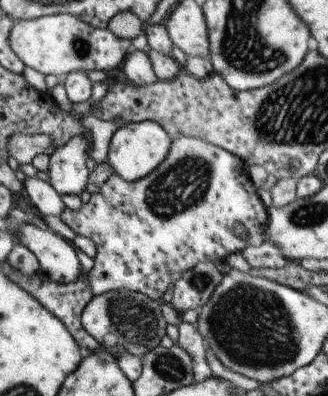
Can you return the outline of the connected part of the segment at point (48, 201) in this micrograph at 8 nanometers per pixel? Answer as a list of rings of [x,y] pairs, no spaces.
[[[37,176],[27,177],[24,180],[24,191],[33,207],[40,211],[40,216],[59,216],[66,208],[60,193],[50,185],[50,181],[44,181]]]

